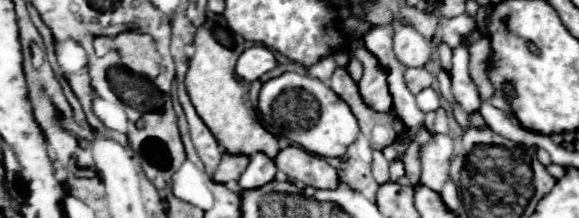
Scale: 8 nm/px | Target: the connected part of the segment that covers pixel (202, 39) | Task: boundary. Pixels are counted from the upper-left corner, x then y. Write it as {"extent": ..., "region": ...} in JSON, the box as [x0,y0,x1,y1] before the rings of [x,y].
{"extent":[185,16,279,158],"region":[[[209,16],[209,20],[197,30],[193,46],[195,54],[189,60],[185,88],[199,118],[211,130],[215,140],[229,154],[251,156],[255,152],[263,152],[269,158],[275,158],[279,152],[277,138],[261,126],[257,112],[249,102],[249,84],[235,74],[235,62],[247,46],[245,40],[239,38],[239,34],[229,32]]]}

